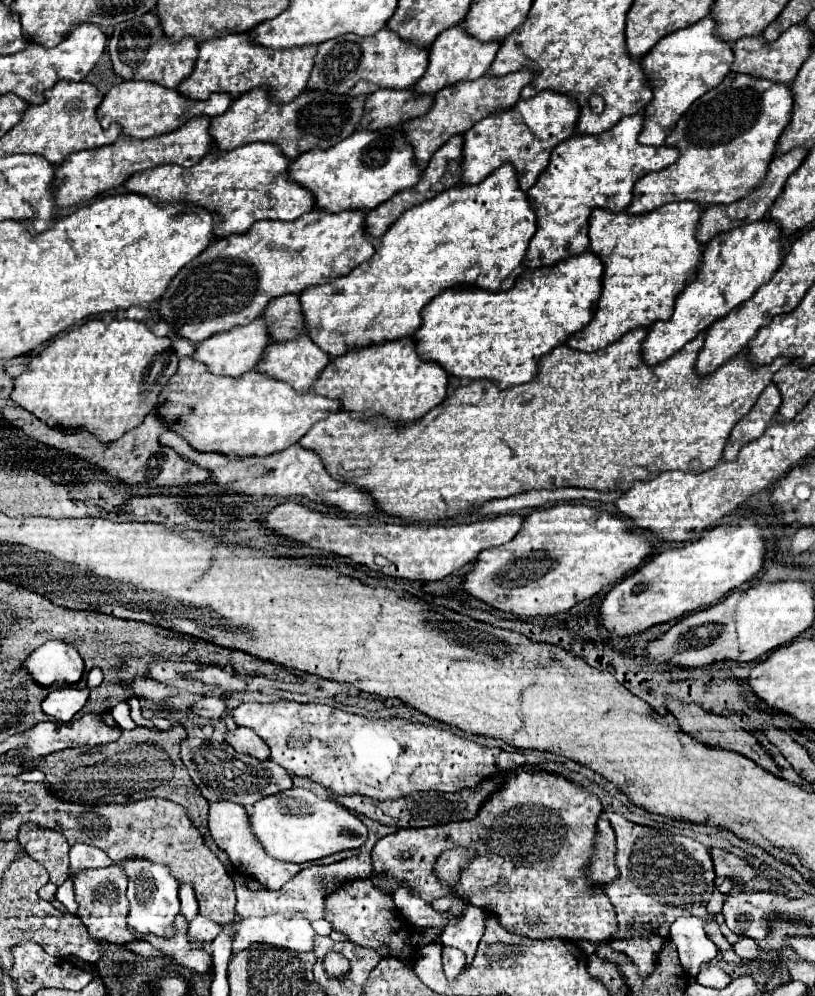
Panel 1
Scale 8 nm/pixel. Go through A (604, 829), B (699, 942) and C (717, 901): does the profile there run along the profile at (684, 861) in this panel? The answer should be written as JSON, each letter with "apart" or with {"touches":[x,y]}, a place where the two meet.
{"A":{"touches":[616,850]},"B":{"touches":[684,915]},"C":{"touches":[710,895]}}

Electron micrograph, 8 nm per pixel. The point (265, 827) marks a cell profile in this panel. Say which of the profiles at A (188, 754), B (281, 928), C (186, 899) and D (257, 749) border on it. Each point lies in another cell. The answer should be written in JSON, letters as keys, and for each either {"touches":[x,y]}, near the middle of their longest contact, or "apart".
{"A":{"touches":[269,795]},"B":"apart","C":"apart","D":"apart"}

